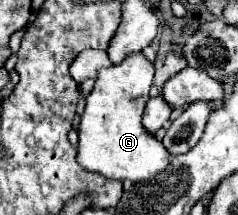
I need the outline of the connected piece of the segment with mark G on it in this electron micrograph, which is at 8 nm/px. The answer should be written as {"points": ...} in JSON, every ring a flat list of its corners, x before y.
{"points":[[132,54,124,62,98,72,78,126,78,164,84,170,108,180,128,178,132,182,144,182,170,166,172,154,142,124,142,110,150,98,152,78,154,66,142,54]]}

